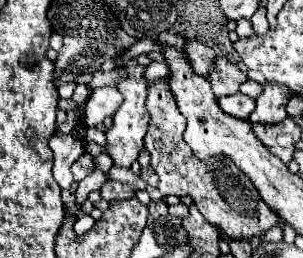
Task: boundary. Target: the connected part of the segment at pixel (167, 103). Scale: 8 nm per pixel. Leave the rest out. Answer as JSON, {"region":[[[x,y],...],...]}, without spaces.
{"region":[[[157,81],[149,87],[147,111],[151,113],[151,123],[149,123],[149,131],[145,135],[145,149],[151,153],[151,167],[159,175],[159,191],[163,195],[177,195],[177,197],[189,195],[193,199],[193,203],[197,205],[197,209],[201,211],[201,215],[211,225],[215,225],[223,235],[227,235],[229,239],[235,239],[235,241],[251,241],[253,237],[263,237],[271,227],[279,225],[279,217],[263,203],[263,199],[259,199],[251,181],[243,179],[243,175],[239,175],[239,169],[231,161],[227,161],[227,159],[207,159],[207,161],[195,159],[195,155],[191,153],[191,149],[187,147],[187,143],[183,139],[185,117],[179,113],[175,99],[169,93],[167,81]]]}

